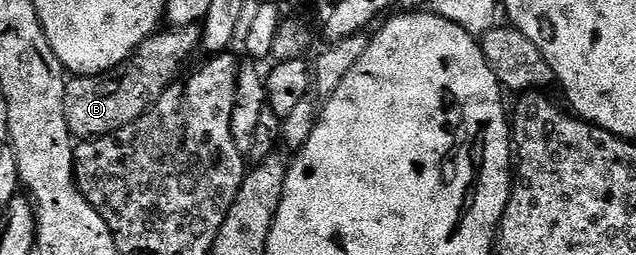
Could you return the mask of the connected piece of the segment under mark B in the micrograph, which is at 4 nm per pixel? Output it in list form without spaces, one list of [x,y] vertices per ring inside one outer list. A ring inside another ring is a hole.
[[[199,25],[186,28],[165,27],[143,40],[118,66],[109,72],[99,72],[96,76],[73,75],[68,89],[66,107],[68,109],[68,129],[73,137],[81,141],[95,140],[98,136],[108,136],[111,132],[130,126],[162,94],[177,83],[184,63],[191,58],[203,41],[203,31]]]

